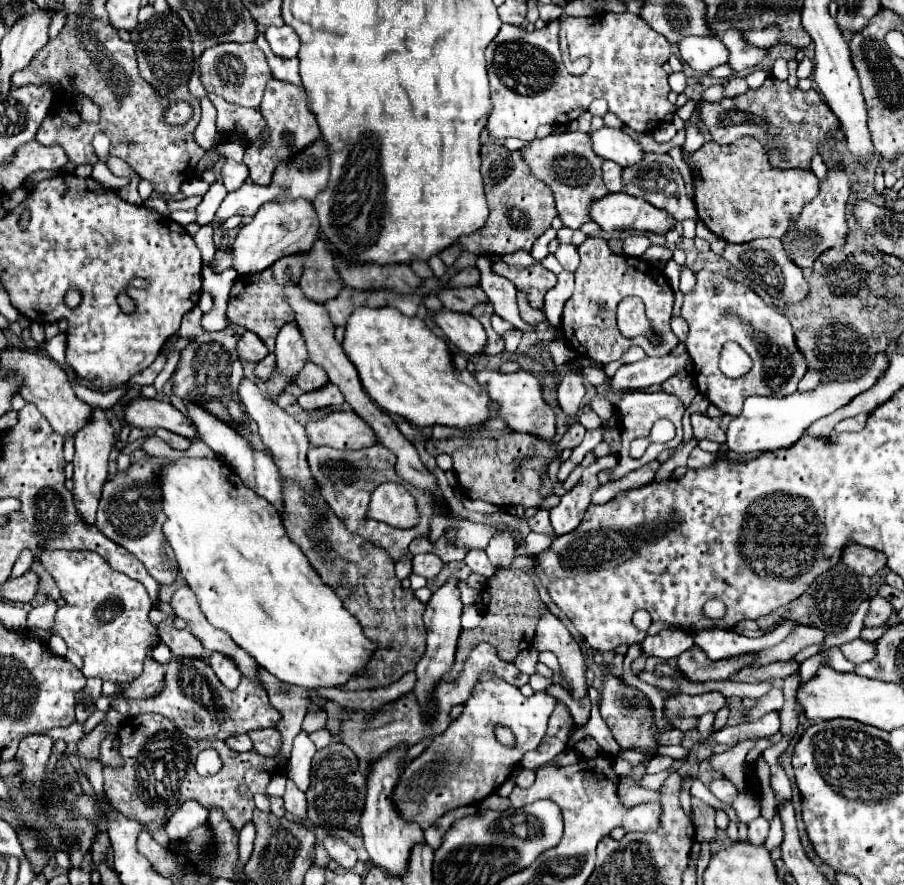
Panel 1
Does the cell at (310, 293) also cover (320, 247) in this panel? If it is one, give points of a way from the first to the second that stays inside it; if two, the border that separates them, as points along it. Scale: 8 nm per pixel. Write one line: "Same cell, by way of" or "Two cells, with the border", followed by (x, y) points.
Same cell, by way of (314, 270)

